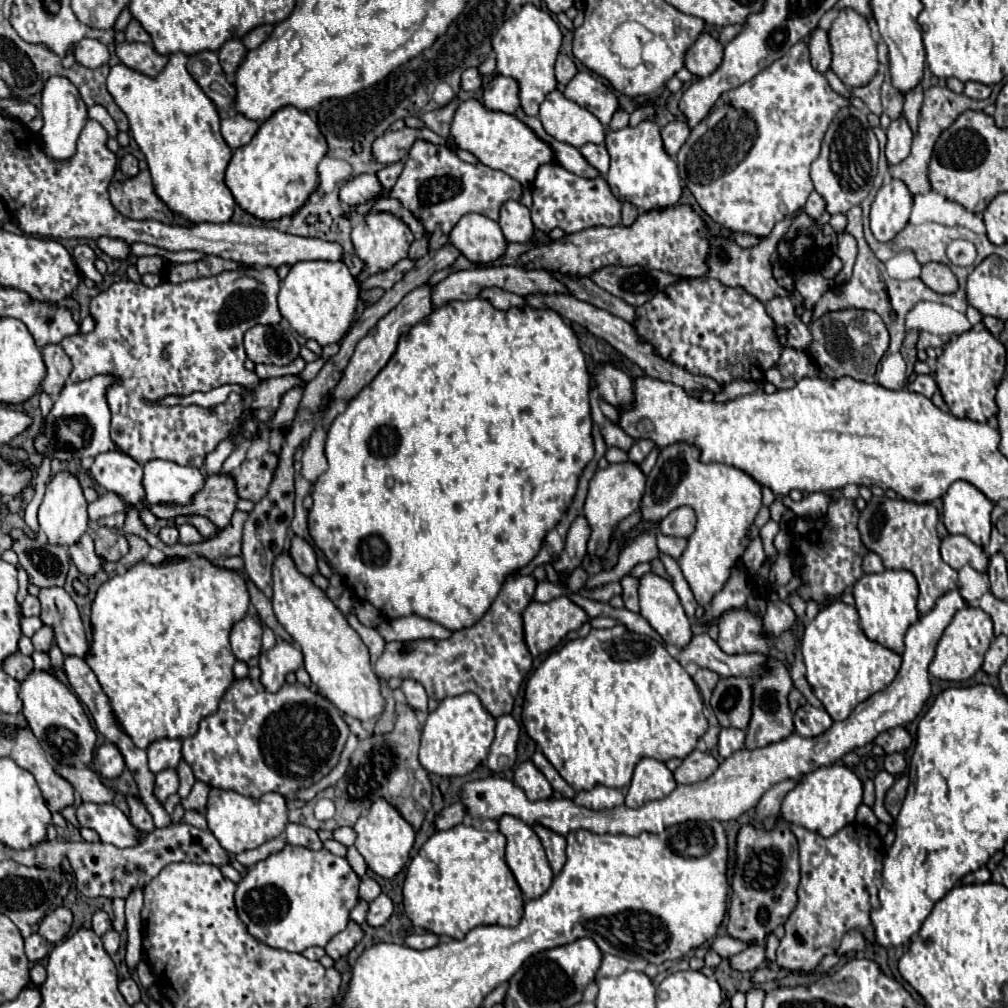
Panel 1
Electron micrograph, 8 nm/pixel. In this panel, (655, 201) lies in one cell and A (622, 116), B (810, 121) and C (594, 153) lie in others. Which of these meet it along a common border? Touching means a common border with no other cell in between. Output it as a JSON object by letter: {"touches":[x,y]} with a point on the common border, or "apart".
{"A":{"touches":[618,129]},"B":{"touches":[679,174]},"C":{"touches":[609,160]}}

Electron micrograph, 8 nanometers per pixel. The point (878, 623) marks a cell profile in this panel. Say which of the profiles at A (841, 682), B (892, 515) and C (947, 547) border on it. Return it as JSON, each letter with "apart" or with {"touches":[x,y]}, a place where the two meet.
{"A":{"touches":[872,639]},"B":{"touches":[916,582]},"C":"apart"}

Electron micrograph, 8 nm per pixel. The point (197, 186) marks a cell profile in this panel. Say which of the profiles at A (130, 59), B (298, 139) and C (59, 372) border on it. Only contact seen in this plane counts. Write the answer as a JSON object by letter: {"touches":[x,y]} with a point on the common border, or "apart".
{"A":{"touches":[144,73]},"B":{"touches":[225,182]},"C":"apart"}

